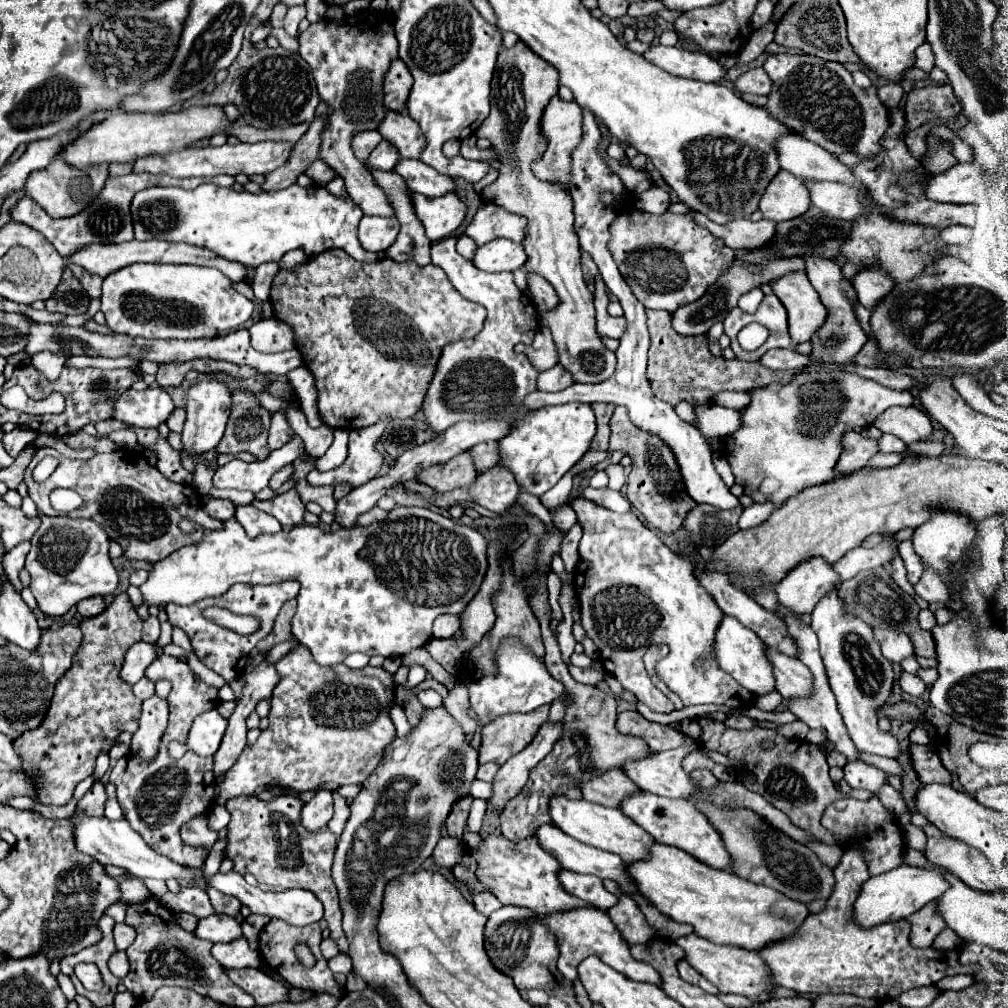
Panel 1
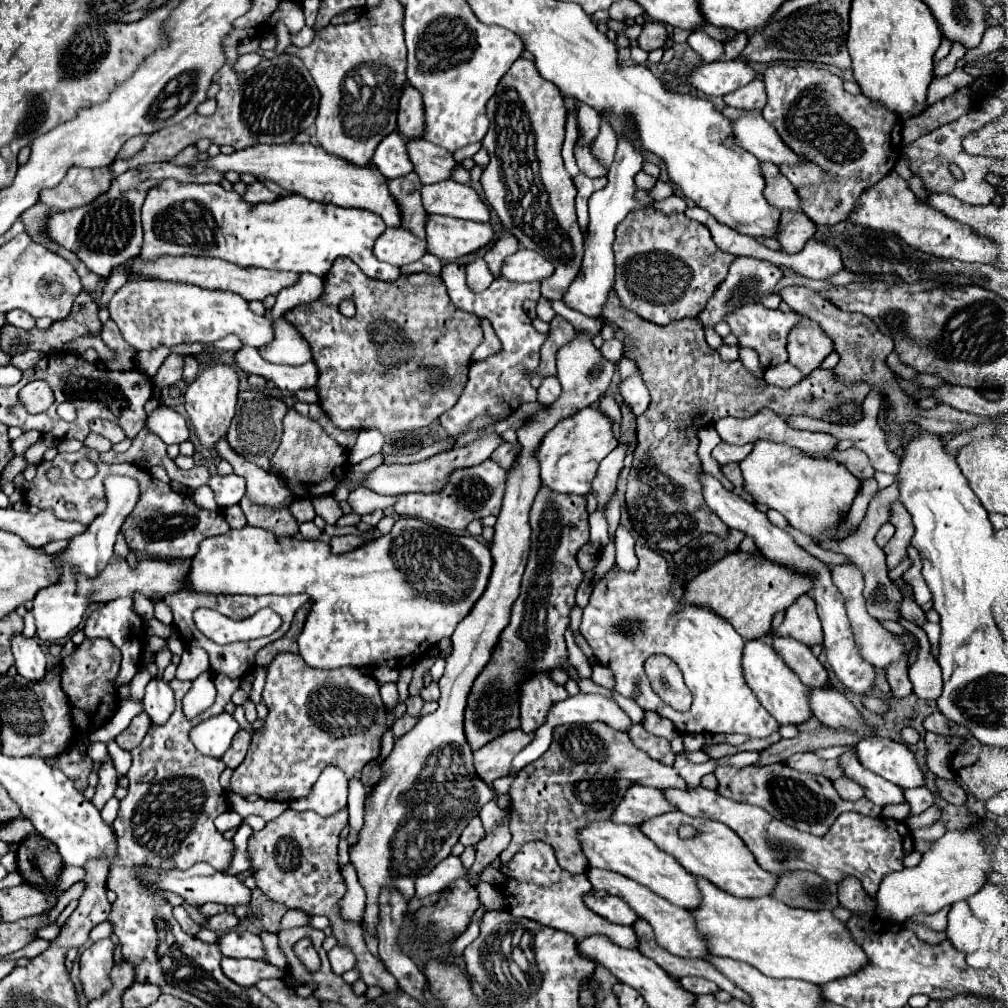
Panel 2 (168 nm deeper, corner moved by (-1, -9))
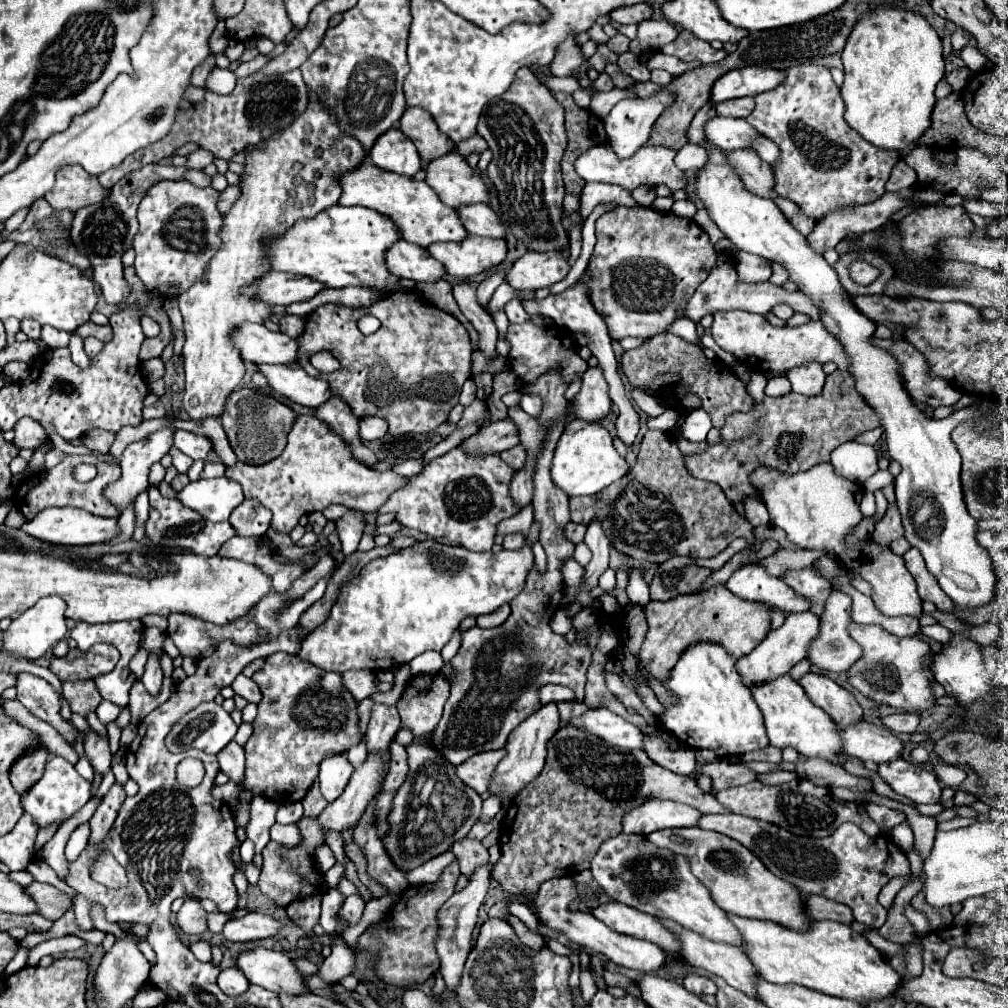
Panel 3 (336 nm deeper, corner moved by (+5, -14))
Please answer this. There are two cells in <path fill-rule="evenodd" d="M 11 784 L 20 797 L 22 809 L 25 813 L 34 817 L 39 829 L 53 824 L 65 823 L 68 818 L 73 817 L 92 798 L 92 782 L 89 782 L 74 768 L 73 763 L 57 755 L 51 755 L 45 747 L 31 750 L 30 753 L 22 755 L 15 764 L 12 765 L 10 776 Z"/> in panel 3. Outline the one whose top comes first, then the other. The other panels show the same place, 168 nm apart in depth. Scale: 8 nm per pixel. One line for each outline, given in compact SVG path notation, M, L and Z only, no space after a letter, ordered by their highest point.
M40 747L22 755L22 758L12 765L9 778L19 797L30 790L30 787L39 779L42 779L49 755L47 748Z
M49 755L42 779L25 791L20 797L22 809L34 817L39 829L53 824L65 823L92 798L92 782L89 782L74 768L73 763L57 755Z

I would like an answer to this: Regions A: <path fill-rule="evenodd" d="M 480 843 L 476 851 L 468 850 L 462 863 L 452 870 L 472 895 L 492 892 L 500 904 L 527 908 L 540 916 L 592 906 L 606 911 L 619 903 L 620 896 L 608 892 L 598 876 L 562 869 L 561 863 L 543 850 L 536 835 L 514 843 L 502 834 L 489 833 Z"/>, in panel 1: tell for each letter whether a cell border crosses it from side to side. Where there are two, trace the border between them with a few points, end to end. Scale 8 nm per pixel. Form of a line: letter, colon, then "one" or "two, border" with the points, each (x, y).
A: two, border (561, 868), (558, 871), (558, 880), (562, 885), (572, 895), (580, 897), (592, 905)

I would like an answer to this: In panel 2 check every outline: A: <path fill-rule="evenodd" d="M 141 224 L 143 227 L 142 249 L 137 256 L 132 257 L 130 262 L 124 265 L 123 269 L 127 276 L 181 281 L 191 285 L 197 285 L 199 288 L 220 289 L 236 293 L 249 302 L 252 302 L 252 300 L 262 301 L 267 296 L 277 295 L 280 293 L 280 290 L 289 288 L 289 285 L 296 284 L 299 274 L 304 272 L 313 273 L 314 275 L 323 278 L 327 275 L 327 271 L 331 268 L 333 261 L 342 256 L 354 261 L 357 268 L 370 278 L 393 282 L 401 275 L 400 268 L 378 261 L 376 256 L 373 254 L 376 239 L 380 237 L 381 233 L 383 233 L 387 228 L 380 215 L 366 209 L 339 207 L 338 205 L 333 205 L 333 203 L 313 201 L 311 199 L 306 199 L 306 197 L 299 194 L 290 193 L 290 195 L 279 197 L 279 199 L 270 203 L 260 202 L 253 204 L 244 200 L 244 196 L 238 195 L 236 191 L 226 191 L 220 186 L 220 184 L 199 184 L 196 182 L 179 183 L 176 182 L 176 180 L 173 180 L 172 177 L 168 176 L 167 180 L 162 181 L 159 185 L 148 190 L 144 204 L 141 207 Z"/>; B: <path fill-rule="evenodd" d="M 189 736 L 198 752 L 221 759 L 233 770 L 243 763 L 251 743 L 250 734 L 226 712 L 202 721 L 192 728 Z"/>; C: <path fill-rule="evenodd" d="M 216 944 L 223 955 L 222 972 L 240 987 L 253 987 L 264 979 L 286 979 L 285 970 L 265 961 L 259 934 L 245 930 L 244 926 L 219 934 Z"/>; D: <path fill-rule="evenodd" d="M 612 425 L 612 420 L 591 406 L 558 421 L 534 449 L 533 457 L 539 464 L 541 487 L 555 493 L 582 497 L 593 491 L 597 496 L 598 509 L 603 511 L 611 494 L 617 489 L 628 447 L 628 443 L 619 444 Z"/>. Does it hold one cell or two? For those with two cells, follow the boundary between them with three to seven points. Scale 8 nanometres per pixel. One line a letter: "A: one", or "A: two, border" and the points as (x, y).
A: two, border (138, 254), (144, 259), (183, 254), (213, 256), (241, 266), (257, 266), (298, 274)
B: two, border (240, 727), (232, 737), (229, 746), (221, 758)
C: two, border (223, 956), (262, 958), (264, 960)
D: two, border (618, 443), (599, 463), (591, 482), (590, 488), (592, 490)

